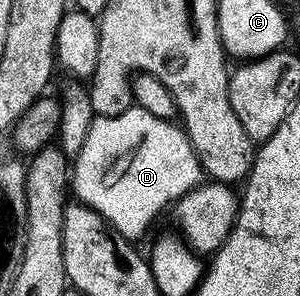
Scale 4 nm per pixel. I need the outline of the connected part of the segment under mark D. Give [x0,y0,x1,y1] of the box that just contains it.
[73,107,201,242]

